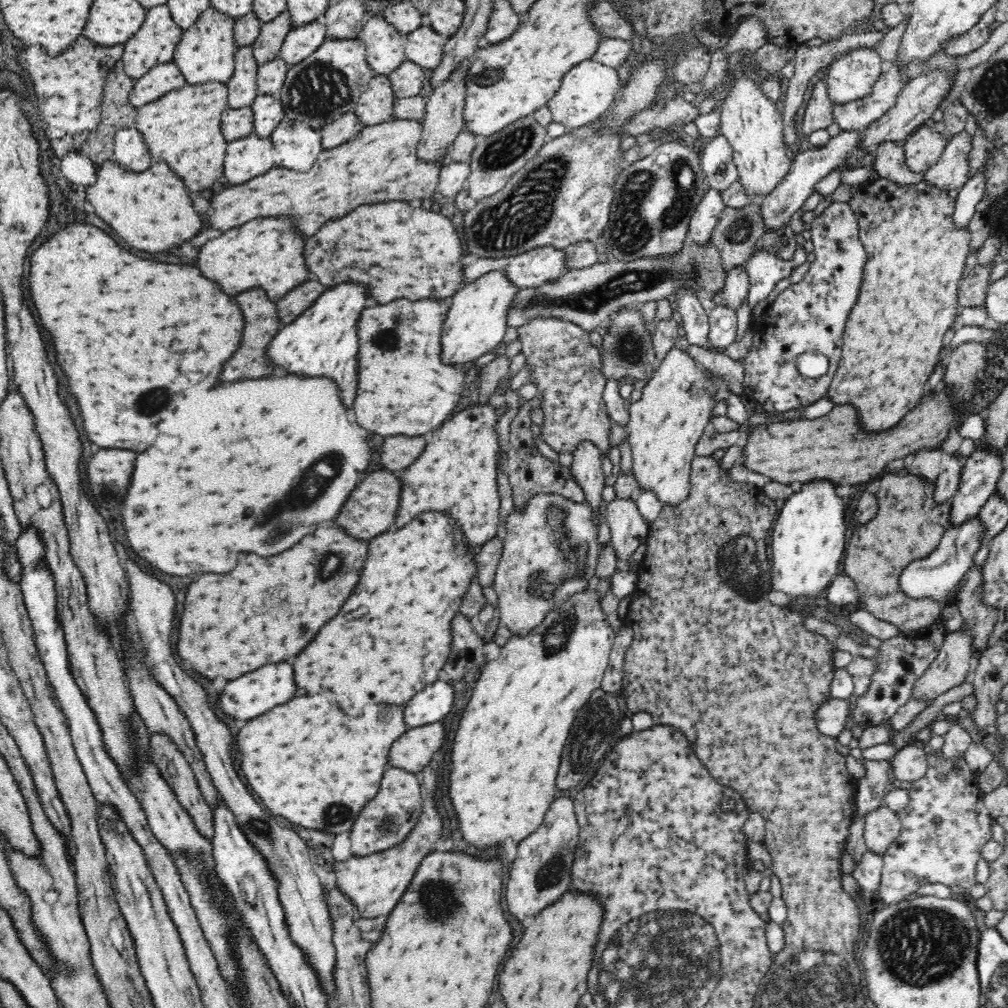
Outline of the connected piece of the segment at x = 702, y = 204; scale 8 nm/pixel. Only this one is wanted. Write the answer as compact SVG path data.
M707 189L702 200L697 204L696 210L688 222L687 239L706 246L711 240L715 224L720 213L725 209L721 192L716 189Z

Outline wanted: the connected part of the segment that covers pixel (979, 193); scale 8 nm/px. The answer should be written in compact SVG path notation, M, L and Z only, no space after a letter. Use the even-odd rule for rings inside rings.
M981 170L959 190L952 221L956 229L962 230L968 229L968 223L972 220L977 204L985 196L985 176L982 175Z

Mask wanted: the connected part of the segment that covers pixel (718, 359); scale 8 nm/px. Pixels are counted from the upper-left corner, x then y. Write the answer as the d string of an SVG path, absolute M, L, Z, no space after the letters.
M690 344L686 348L686 353L694 359L698 364L702 364L704 368L708 368L716 376L720 376L725 380L729 390L734 394L741 395L744 388L744 358L734 360L726 353L718 353L716 351L708 351L702 347Z

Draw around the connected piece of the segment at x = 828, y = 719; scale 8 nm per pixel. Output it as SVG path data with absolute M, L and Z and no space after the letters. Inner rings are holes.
M826 698L826 702L822 702L814 712L817 729L836 739L848 727L850 704L850 699Z

